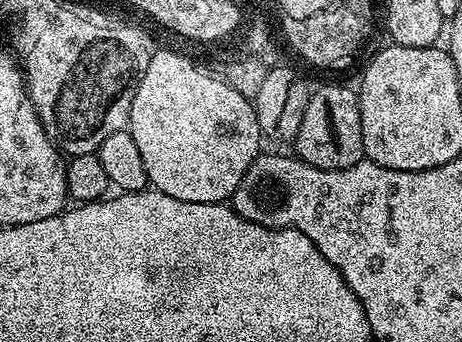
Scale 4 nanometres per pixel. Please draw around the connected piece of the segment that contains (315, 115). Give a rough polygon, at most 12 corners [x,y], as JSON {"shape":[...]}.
{"shape":[[314,89],[291,146],[315,168],[362,162],[357,90]]}

